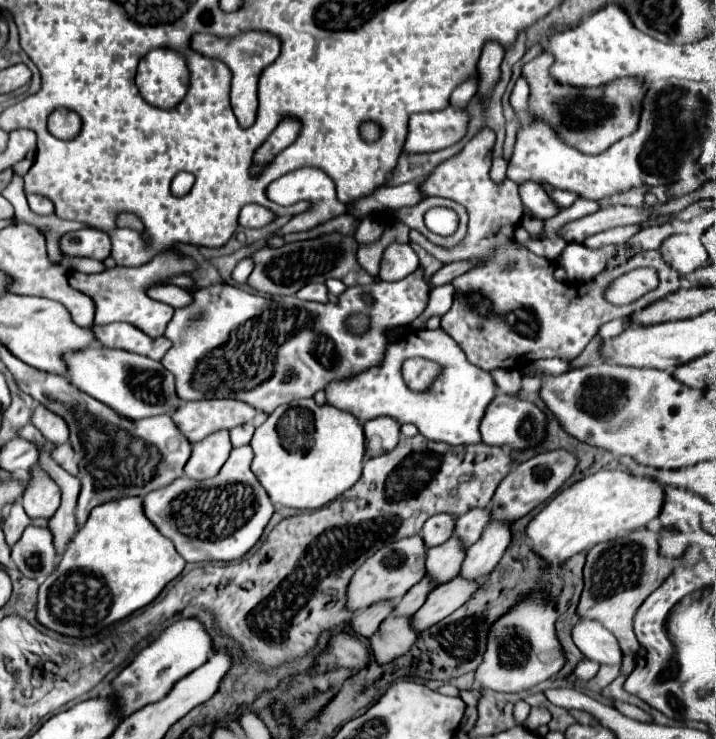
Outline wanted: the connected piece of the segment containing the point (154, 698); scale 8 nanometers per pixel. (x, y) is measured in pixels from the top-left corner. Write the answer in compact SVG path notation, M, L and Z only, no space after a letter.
M182 618L172 622L150 646L146 646L112 682L112 696L120 698L120 714L128 716L138 708L162 700L174 682L184 678L208 662L212 654L212 636L206 632L198 618Z

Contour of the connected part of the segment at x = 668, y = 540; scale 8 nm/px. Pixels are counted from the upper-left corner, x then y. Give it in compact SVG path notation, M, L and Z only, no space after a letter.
M666 528L658 530L658 546L660 546L660 556L664 558L680 558L684 556L684 550L688 546L686 536L680 532L672 532Z

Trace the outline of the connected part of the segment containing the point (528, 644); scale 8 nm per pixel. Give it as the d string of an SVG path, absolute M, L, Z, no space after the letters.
M526 598L526 602L522 602L522 606L516 606L510 614L502 616L488 634L488 650L484 654L484 662L476 670L476 684L482 688L488 688L488 690L494 690L494 692L522 692L522 690L530 690L536 684L554 676L564 666L564 652L562 652L562 646L554 632L556 616L558 614L556 614L554 606L546 608L546 602L538 604L536 598Z

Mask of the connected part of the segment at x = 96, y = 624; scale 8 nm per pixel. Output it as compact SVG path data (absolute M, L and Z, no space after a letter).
M120 498L114 502L106 502L96 506L86 520L86 524L74 534L70 540L60 566L46 582L40 586L38 604L36 604L36 620L62 636L70 638L90 638L96 636L102 628L130 616L134 610L148 606L162 588L172 582L184 570L184 558L174 550L174 544L168 538L162 538L154 526L150 526L148 518L142 514L142 500Z

